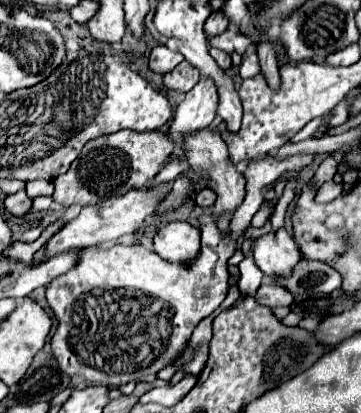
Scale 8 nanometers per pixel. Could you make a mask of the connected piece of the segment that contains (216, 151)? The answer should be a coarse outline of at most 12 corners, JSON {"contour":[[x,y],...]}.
{"contour":[[212,127],[184,139],[188,165],[216,191],[216,225],[246,197],[244,175]]}

